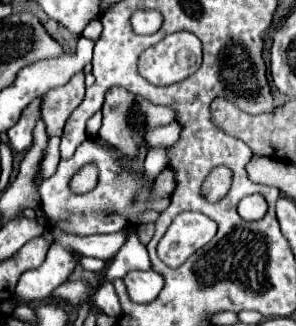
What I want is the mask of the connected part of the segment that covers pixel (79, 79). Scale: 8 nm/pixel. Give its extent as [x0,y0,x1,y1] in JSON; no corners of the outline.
[41,72,85,136]

